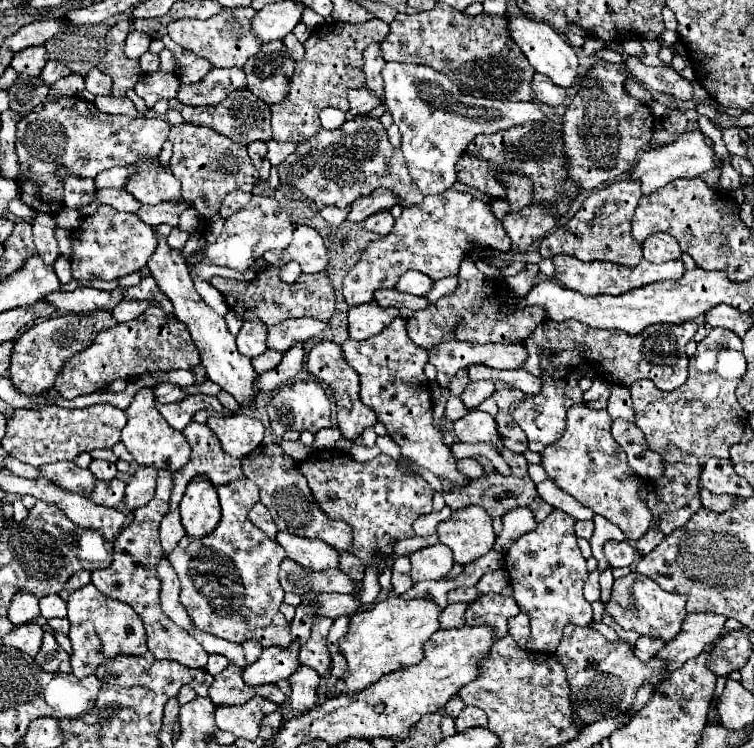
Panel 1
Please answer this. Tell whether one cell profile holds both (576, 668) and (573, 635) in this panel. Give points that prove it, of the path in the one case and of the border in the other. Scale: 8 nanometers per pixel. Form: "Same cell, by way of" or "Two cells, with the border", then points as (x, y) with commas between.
Same cell, by way of (580, 665), (576, 656)

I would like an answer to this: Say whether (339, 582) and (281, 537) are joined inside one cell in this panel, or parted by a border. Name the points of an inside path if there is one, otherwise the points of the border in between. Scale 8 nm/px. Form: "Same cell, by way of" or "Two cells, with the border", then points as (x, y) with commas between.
Two cells, with the border (287, 557), (290, 560), (294, 560), (294, 562), (298, 562), (304, 568), (309, 568), (311, 571), (338, 569)

